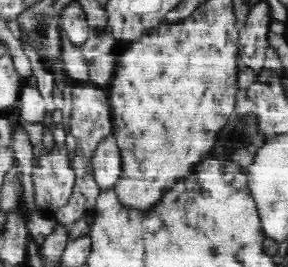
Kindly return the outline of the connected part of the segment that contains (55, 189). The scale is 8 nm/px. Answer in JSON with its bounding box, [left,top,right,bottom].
[33,147,74,216]

